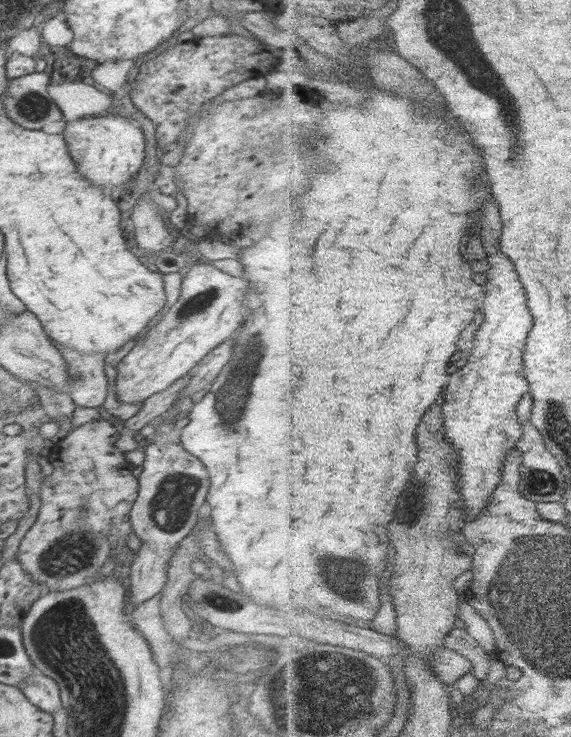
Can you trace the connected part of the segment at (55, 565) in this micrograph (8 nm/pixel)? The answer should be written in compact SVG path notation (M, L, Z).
M101 416L76 427L60 439L48 456L54 472L43 480L39 517L23 538L16 554L22 569L28 572L34 582L40 583L45 591L70 590L94 582L99 570L111 556L115 556L116 564L131 564L135 559L136 554L132 554L126 538L134 535L129 523L129 512L135 504L139 481L136 466L127 461L124 452L115 445L119 435L120 432L108 417Z

